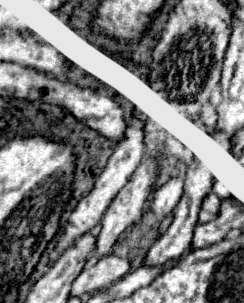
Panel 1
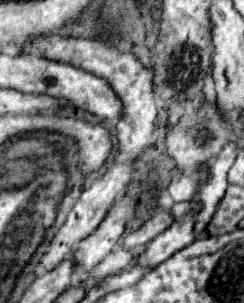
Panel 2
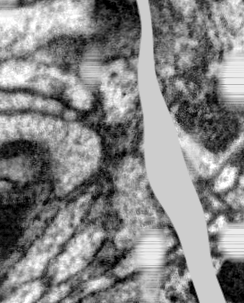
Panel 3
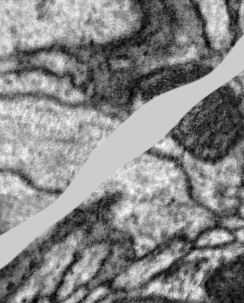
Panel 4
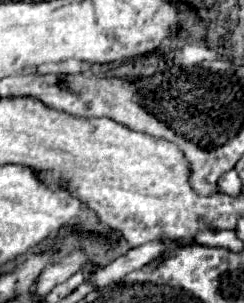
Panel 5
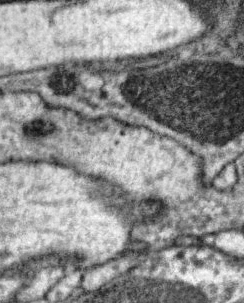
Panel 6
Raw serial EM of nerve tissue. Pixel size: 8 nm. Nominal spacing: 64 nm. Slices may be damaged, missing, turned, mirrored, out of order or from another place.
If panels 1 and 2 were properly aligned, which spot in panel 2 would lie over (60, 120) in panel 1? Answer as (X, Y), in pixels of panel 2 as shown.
(67, 112)

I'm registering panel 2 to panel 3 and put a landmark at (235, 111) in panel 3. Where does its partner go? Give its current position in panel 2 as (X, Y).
(228, 112)

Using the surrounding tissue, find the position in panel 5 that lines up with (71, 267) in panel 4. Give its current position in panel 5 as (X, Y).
(64, 257)

